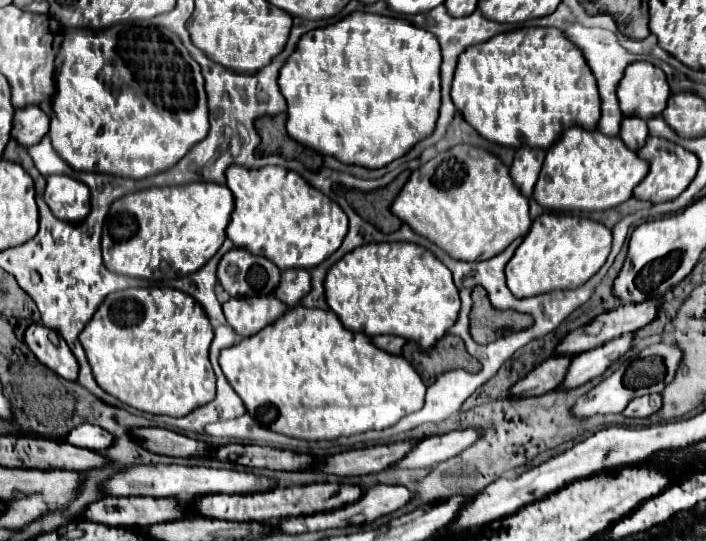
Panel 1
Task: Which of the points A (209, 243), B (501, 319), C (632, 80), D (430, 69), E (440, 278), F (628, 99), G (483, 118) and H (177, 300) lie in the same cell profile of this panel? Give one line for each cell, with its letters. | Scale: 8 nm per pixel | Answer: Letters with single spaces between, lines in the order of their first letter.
A
B
C F
D
E
G
H

